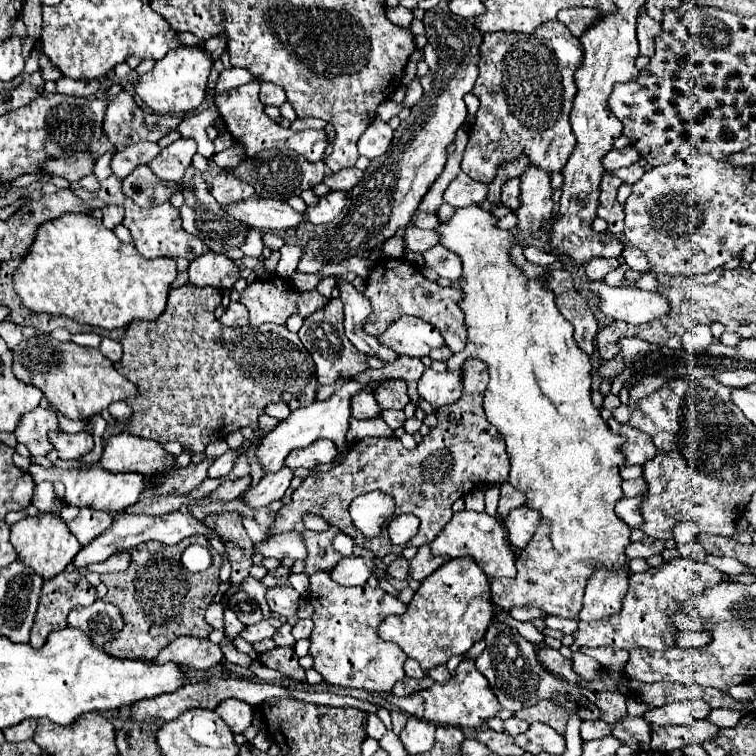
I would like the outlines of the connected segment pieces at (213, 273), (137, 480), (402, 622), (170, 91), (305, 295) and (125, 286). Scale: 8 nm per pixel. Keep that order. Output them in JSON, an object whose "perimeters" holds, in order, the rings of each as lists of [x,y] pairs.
{"perimeters":[[[[213,251],[191,261],[187,273],[189,273],[189,281],[193,285],[197,285],[197,287],[211,285],[217,289],[231,289],[235,285],[235,281],[241,277],[239,267],[231,259],[227,259],[219,253],[213,253]]],[[[31,465],[29,473],[33,481],[61,481],[65,485],[65,501],[77,507],[93,507],[101,511],[123,511],[139,501],[141,491],[145,489],[145,477],[137,473],[109,473],[101,467],[91,469],[43,469],[41,465]]],[[[459,557],[447,561],[433,575],[429,575],[429,579],[421,583],[415,597],[407,605],[407,611],[403,615],[391,615],[389,619],[385,619],[385,623],[381,623],[377,633],[383,641],[391,641],[399,645],[407,657],[413,657],[415,661],[421,663],[425,671],[429,671],[437,663],[447,663],[449,657],[453,655],[467,653],[471,645],[485,635],[491,619],[493,619],[493,607],[491,607],[491,587],[487,575],[479,569],[479,565],[473,559]]],[[[181,45],[177,51],[169,51],[163,59],[159,59],[147,75],[139,77],[137,93],[139,97],[159,115],[175,115],[175,113],[187,113],[197,109],[207,95],[207,77],[213,69],[211,53],[203,45]]],[[[271,275],[271,277],[263,277],[263,279],[257,279],[255,283],[247,285],[247,289],[241,293],[239,301],[249,311],[249,325],[257,327],[257,325],[263,325],[263,323],[285,325],[291,315],[301,315],[303,319],[307,319],[309,315],[313,315],[315,311],[325,307],[329,299],[319,295],[315,289],[313,291],[297,291],[291,281],[281,279],[277,275]]],[[[65,213],[57,219],[43,223],[37,229],[35,243],[15,271],[13,285],[21,303],[33,313],[65,315],[77,323],[103,329],[121,329],[137,319],[153,321],[165,311],[165,303],[171,291],[171,283],[177,277],[175,259],[147,261],[131,243],[121,243],[113,231],[105,229],[99,217]]]]}

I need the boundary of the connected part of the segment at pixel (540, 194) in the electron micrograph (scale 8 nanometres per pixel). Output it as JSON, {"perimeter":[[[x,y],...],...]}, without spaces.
{"perimeter":[[[527,165],[525,173],[521,175],[521,195],[519,195],[519,229],[521,233],[533,233],[541,227],[545,219],[551,219],[553,201],[551,201],[551,175],[549,171],[541,171],[541,167]]]}

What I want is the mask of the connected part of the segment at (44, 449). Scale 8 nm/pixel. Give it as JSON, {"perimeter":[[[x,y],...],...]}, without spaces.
{"perimeter":[[[37,407],[21,417],[21,423],[15,429],[15,437],[19,443],[27,445],[31,455],[47,455],[53,445],[47,437],[49,431],[59,431],[57,417],[53,413],[53,407]]]}

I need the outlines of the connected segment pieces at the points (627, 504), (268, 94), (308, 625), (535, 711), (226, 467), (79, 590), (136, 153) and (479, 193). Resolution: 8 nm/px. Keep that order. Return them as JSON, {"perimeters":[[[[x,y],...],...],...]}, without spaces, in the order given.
{"perimeters":[[[[637,495],[637,497],[631,497],[631,499],[621,499],[617,505],[615,505],[615,513],[629,525],[629,527],[641,527],[643,523],[643,517],[641,517],[641,503],[645,501],[643,495]]],[[[261,83],[259,97],[261,97],[263,105],[275,105],[275,107],[281,107],[287,101],[283,87],[273,85],[273,83]]],[[[299,619],[297,625],[293,627],[293,637],[295,637],[295,639],[309,637],[309,635],[311,635],[311,629],[313,629],[313,621],[311,621],[311,619]]],[[[549,699],[549,701],[541,701],[541,703],[533,705],[533,707],[527,707],[527,709],[523,709],[523,711],[517,711],[515,717],[523,719],[523,721],[527,721],[527,723],[537,723],[537,721],[547,723],[547,725],[553,727],[559,735],[565,735],[565,727],[567,727],[567,721],[569,721],[569,715],[571,715],[571,713],[579,713],[579,709],[575,707],[575,709],[567,711],[565,707],[561,707],[561,705],[557,705],[557,703],[553,703],[553,701]]],[[[243,447],[229,449],[227,453],[223,453],[219,459],[213,461],[213,465],[211,465],[209,471],[207,471],[207,477],[227,477],[227,473],[233,469],[233,465],[235,465],[235,461],[237,461],[237,457],[239,457],[241,453],[245,453]]],[[[63,571],[61,575],[47,579],[41,591],[39,609],[31,629],[29,645],[41,649],[51,631],[67,625],[67,613],[81,605],[91,605],[97,599],[95,587],[87,583],[77,571]]],[[[149,141],[133,143],[131,147],[125,147],[113,155],[111,169],[119,179],[125,179],[135,167],[147,165],[151,159],[155,159],[159,151],[161,147],[157,143],[149,143]]],[[[463,171],[445,189],[445,203],[451,207],[463,207],[471,203],[481,203],[487,197],[487,185],[471,181]]]]}

